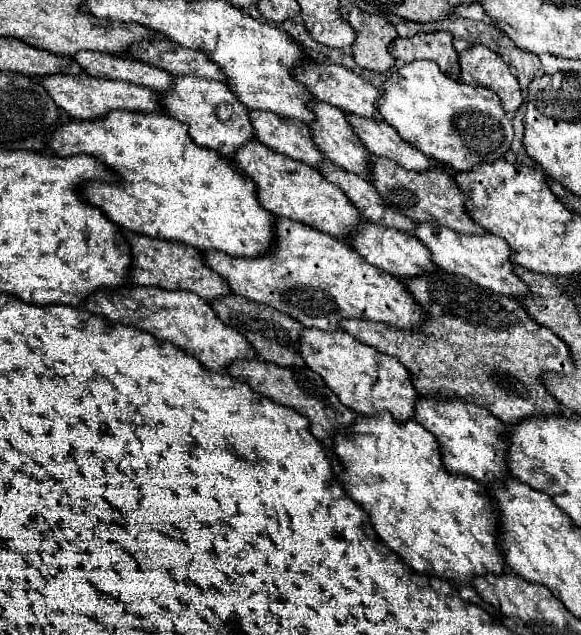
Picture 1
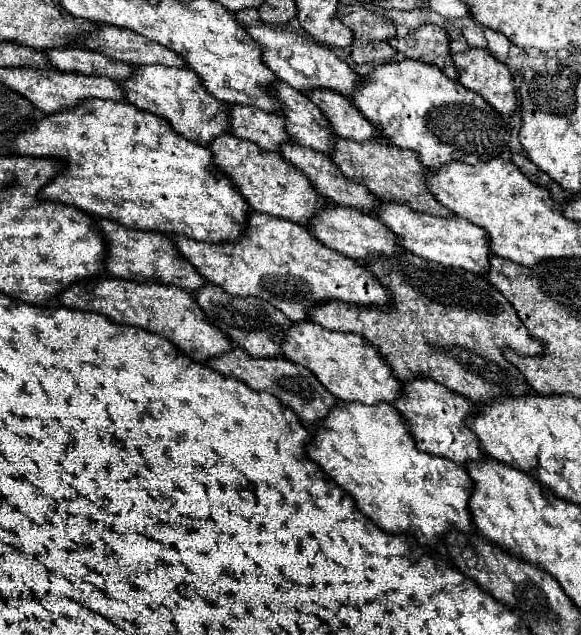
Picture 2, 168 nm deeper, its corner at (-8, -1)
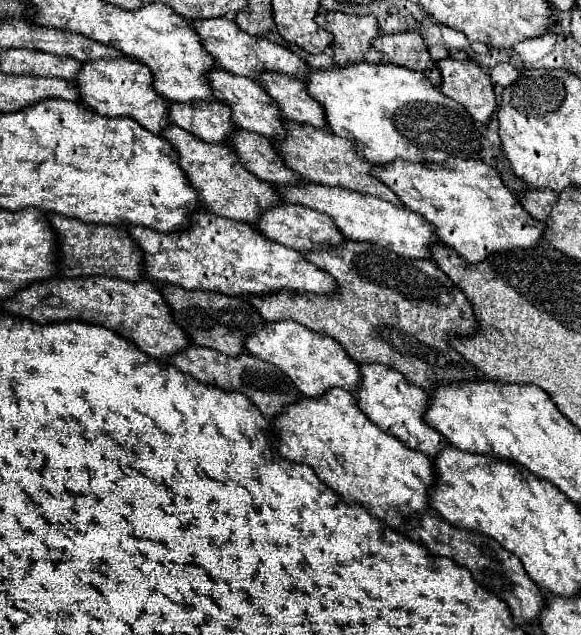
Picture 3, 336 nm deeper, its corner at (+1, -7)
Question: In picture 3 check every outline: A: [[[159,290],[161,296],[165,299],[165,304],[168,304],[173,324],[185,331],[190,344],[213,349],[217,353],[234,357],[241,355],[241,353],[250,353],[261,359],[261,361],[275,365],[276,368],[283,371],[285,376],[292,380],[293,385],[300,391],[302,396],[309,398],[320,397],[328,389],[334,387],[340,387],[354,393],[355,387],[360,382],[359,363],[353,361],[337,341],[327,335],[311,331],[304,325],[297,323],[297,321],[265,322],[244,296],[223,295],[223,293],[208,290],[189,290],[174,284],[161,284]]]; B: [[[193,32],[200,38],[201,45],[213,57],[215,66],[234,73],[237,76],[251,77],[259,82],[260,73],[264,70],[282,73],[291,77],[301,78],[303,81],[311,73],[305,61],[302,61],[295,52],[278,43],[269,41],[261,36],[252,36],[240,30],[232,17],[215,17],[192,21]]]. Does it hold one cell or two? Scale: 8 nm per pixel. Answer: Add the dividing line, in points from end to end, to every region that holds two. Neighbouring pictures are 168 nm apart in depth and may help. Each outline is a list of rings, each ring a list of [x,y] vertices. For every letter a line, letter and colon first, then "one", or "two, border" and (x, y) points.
A: two, border (265, 322), (259, 329), (250, 333), (243, 340), (245, 351)
B: one

